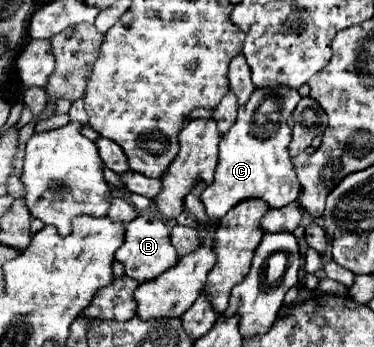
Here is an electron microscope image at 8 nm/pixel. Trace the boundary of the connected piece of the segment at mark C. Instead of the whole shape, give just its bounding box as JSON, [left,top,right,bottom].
[200,88,300,220]

